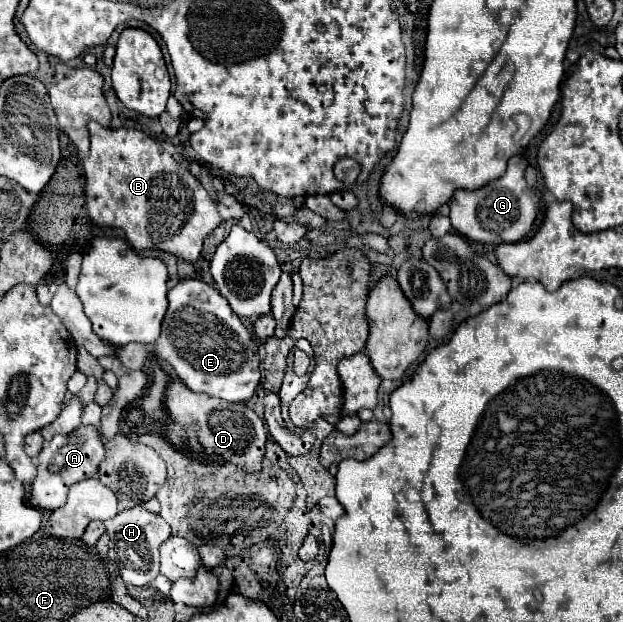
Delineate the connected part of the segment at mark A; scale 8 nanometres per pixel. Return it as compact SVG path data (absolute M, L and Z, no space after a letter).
M81 424L67 436L53 436L43 444L37 460L37 478L29 496L31 504L39 504L45 510L57 510L67 502L67 492L73 484L97 474L97 468L105 456L105 446L97 426Z

